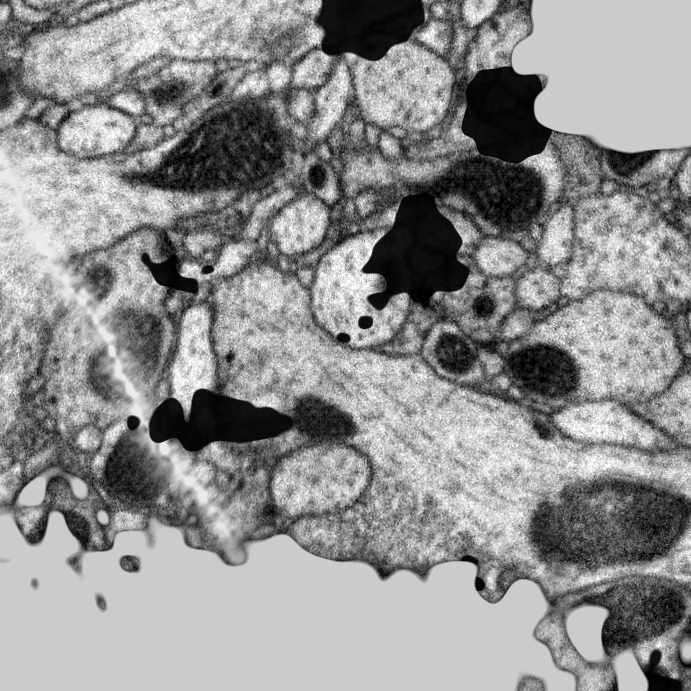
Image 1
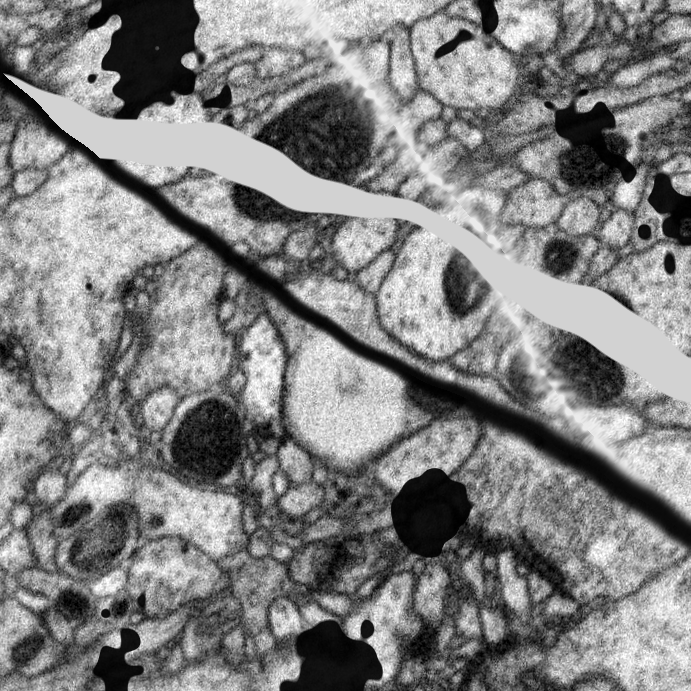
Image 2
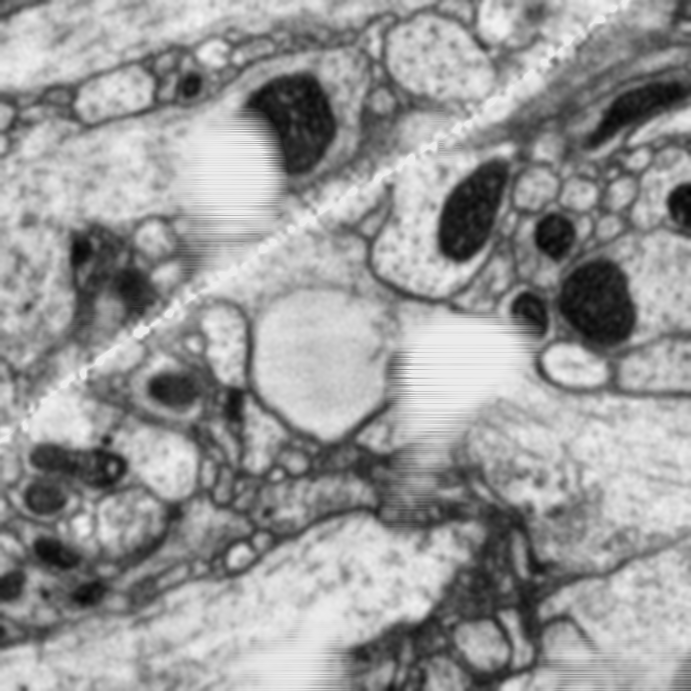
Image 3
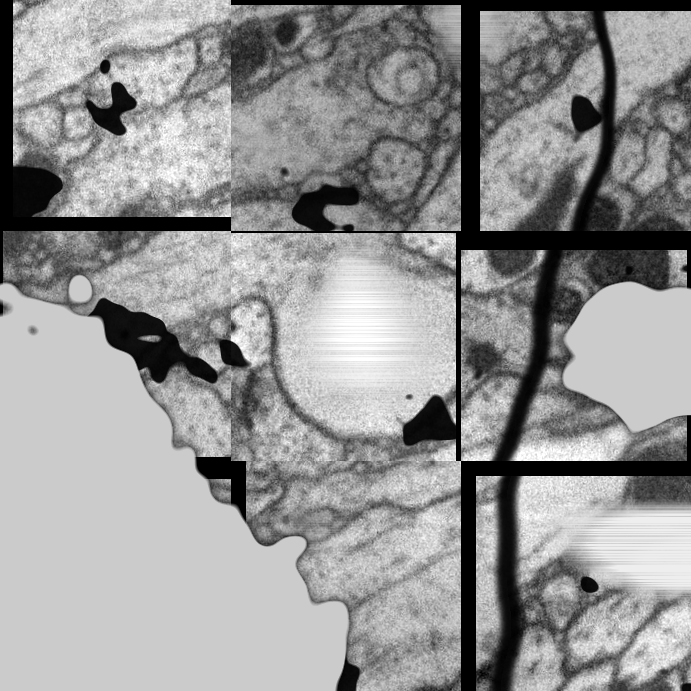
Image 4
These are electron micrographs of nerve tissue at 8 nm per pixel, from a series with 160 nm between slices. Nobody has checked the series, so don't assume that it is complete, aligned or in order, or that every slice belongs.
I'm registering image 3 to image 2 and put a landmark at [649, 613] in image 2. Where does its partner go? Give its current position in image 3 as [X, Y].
[612, 596]

